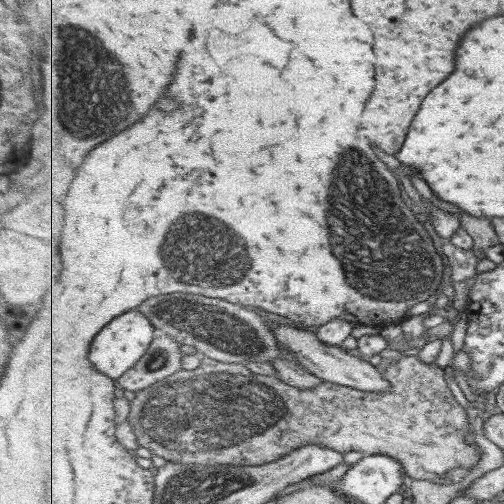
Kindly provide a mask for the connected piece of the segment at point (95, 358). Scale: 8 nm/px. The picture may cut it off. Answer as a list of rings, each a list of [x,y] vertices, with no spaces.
[[[132,309],[113,319],[93,340],[92,350],[89,352],[92,364],[110,378],[119,380],[143,359],[158,333],[152,320],[143,311]]]

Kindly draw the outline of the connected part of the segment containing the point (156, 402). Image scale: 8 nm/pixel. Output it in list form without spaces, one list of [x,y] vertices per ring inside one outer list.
[[[418,355],[399,356],[397,364],[390,364],[383,370],[385,378],[393,380],[393,392],[364,392],[329,381],[315,389],[299,389],[277,376],[255,374],[243,363],[226,364],[204,357],[199,369],[181,370],[137,393],[130,402],[127,420],[139,446],[177,464],[261,466],[279,460],[305,444],[317,444],[343,454],[356,450],[364,456],[393,456],[414,480],[434,481],[458,466],[471,472],[477,463],[481,463],[483,452],[476,441],[475,444],[465,442],[465,436],[471,432],[468,412],[453,396],[445,369],[424,364],[420,358]]]

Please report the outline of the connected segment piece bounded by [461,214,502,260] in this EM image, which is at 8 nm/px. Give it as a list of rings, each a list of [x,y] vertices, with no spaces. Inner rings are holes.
[[[463,214],[461,226],[473,236],[474,247],[472,250],[479,260],[485,260],[487,258],[487,256],[485,256],[485,250],[487,250],[487,248],[502,244],[502,240],[497,234],[491,218],[485,216],[483,216],[483,218],[479,218],[479,216],[475,218],[475,216]]]

